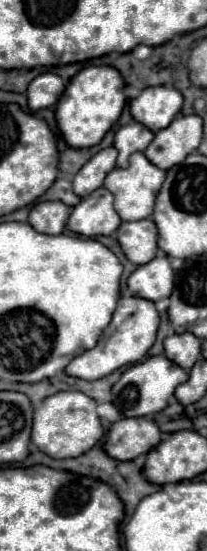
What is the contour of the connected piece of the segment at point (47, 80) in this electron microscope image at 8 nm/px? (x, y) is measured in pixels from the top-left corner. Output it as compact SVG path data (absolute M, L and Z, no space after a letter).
M42 73L28 85L28 105L32 111L52 107L60 93L64 93L64 81L56 73Z

